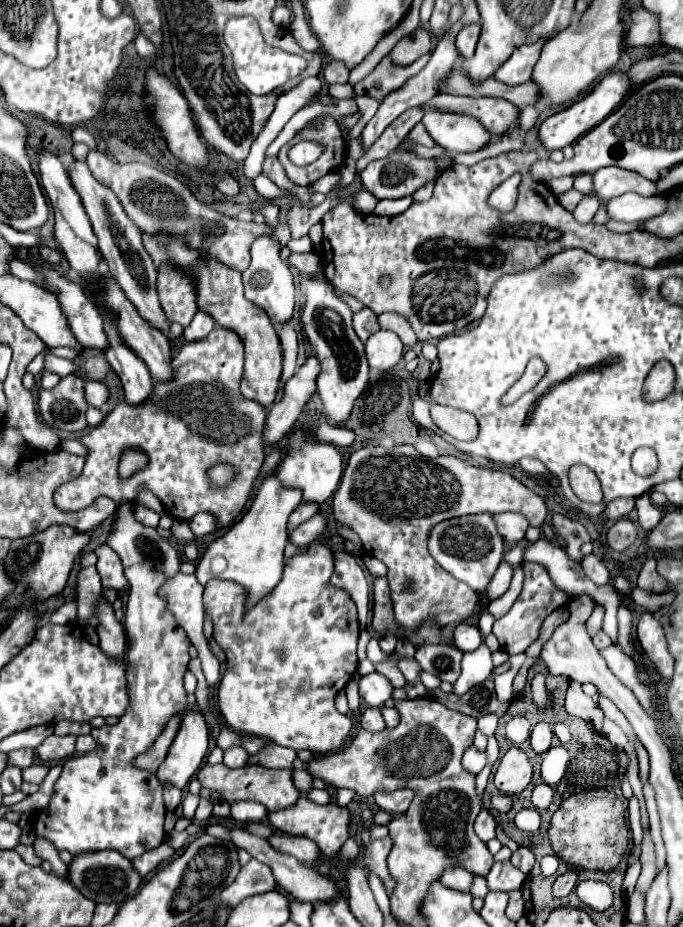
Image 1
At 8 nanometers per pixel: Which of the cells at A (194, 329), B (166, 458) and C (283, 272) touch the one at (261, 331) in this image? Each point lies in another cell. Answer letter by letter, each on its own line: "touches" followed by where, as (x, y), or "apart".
A: touches (208, 313)
B: touches (242, 365)
C: touches (253, 303)

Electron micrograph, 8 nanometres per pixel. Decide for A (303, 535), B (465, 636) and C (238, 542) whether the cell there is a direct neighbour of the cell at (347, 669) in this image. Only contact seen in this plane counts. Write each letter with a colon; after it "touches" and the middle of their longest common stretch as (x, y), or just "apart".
A: touches (309, 544)
B: apart
C: touches (245, 588)

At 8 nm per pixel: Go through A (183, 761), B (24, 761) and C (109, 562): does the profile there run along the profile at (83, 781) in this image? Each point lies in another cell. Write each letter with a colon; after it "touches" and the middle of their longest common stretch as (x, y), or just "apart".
A: touches (157, 780)
B: apart
C: touches (120, 560)

